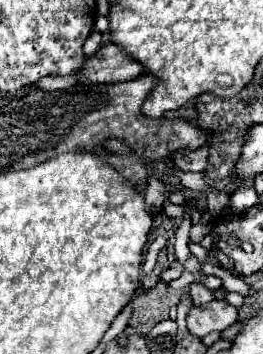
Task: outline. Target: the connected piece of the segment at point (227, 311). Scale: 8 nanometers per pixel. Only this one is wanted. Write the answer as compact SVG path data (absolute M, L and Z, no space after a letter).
M212 300L208 306L190 308L188 312L188 330L202 338L214 330L222 332L236 322L236 308L224 300Z

